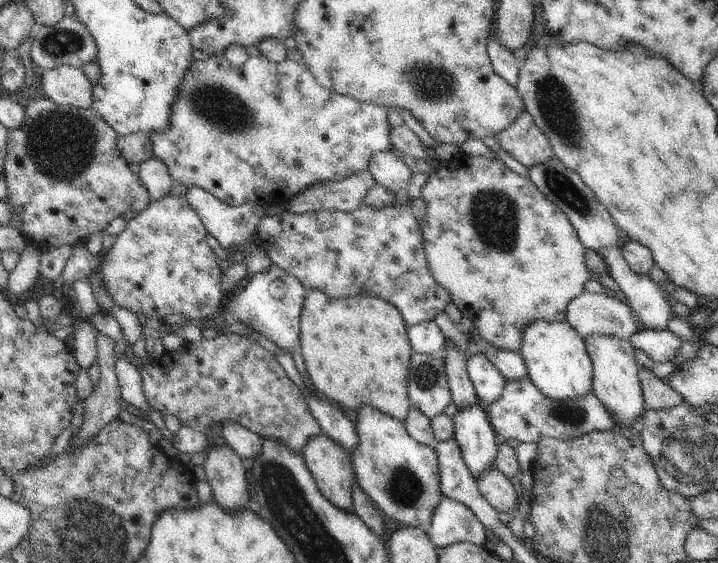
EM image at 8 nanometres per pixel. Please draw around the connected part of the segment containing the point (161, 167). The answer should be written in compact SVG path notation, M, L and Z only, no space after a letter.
M156 157L143 162L137 175L147 188L151 202L159 201L162 197L168 195L175 184L168 167Z

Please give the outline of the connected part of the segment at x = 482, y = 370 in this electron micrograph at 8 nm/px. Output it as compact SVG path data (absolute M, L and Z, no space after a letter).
M480 352L467 360L470 382L474 385L477 398L490 404L499 399L506 384L503 374Z

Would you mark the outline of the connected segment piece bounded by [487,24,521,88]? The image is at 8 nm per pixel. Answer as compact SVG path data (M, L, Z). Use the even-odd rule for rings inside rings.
M495 24L491 27L491 36L487 45L494 72L510 86L516 88L521 62L495 39Z

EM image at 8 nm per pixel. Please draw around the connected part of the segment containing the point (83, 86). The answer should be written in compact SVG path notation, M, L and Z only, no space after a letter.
M60 65L47 70L40 77L45 96L57 105L68 105L77 109L92 107L93 84L81 68Z

